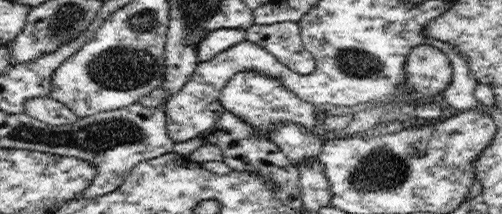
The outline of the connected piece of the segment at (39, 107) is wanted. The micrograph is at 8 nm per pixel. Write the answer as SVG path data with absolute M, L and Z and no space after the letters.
M50 96L30 98L24 104L24 112L50 125L71 124L80 119L70 108Z

